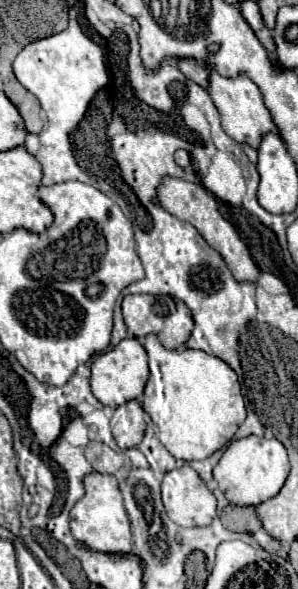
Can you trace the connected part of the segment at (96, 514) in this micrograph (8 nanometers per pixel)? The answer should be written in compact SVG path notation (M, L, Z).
M92 472L84 478L84 486L86 486L86 494L72 508L72 514L70 514L70 528L72 528L74 538L92 550L100 550L100 552L108 552L108 554L116 554L116 552L128 554L132 548L130 520L124 510L122 492L118 488L116 478L112 478L108 474Z

